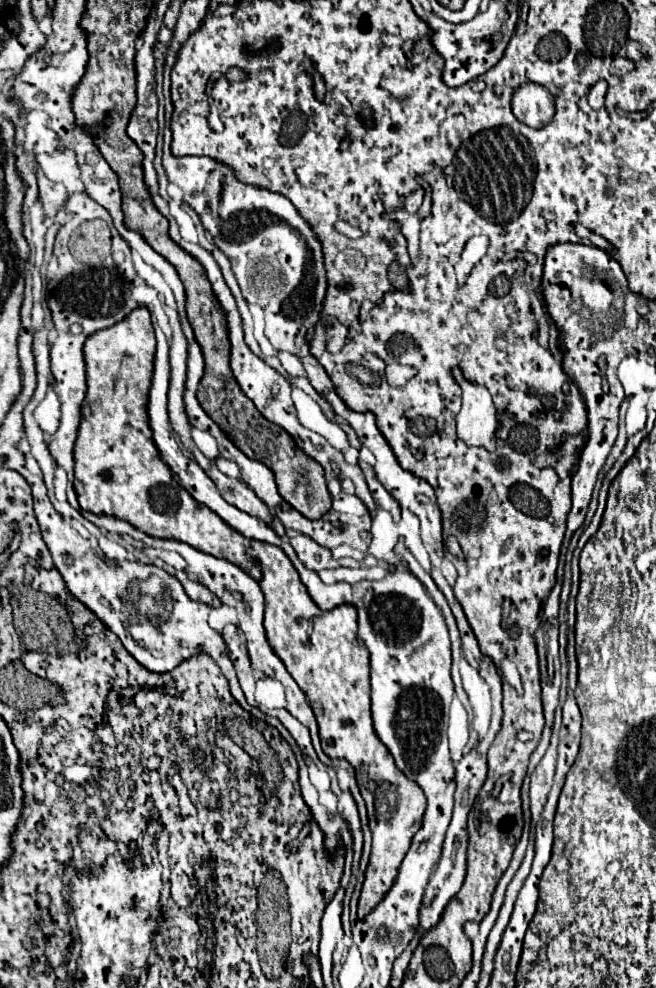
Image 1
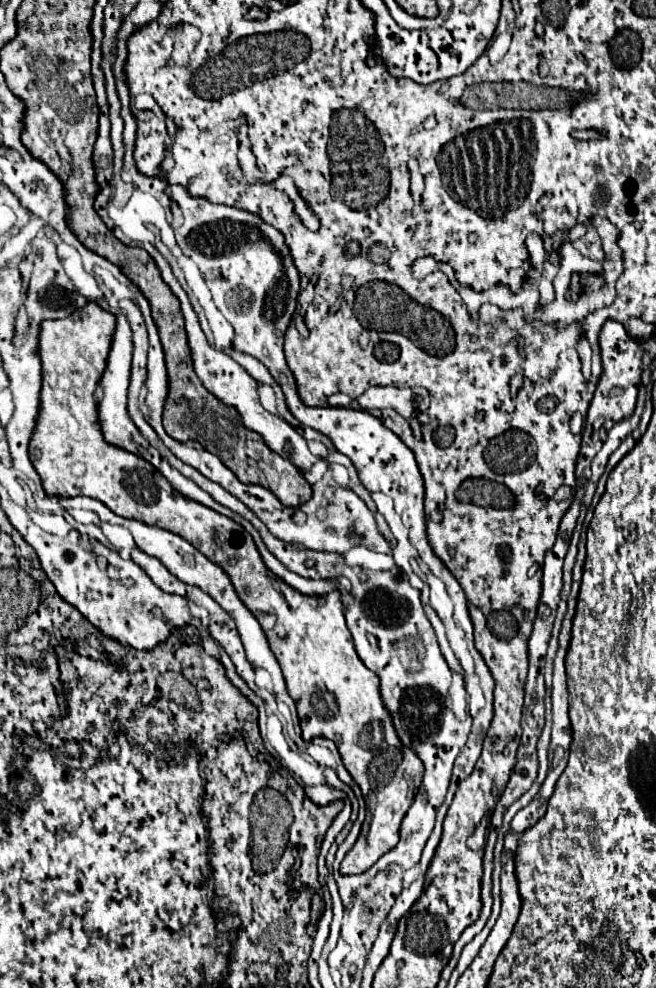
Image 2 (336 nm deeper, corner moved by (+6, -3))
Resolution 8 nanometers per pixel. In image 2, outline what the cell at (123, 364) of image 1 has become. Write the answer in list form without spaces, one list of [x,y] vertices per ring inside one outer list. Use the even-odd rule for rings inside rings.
[[[86,303],[86,307],[74,311],[74,315],[66,319],[42,321],[40,335],[38,335],[38,353],[42,359],[42,395],[40,395],[42,403],[40,403],[34,435],[30,437],[30,461],[34,463],[34,469],[40,475],[42,487],[48,495],[94,497],[120,517],[138,519],[146,525],[158,525],[166,531],[172,531],[184,537],[202,555],[206,555],[212,563],[220,565],[228,573],[240,601],[252,611],[252,615],[262,625],[268,637],[270,649],[282,667],[288,695],[294,699],[296,709],[298,709],[304,741],[310,741],[314,737],[332,739],[340,751],[344,767],[362,789],[362,795],[366,801],[366,819],[362,823],[360,837],[342,859],[340,871],[344,875],[364,873],[398,843],[402,817],[412,805],[414,795],[418,793],[418,787],[422,783],[422,775],[424,775],[422,761],[418,759],[418,755],[414,755],[410,747],[404,747],[402,741],[398,739],[390,713],[386,711],[386,705],[382,703],[378,675],[374,675],[374,671],[370,671],[356,655],[352,635],[344,621],[344,605],[340,601],[340,593],[330,591],[318,597],[308,597],[308,595],[298,593],[296,589],[292,589],[290,585],[286,585],[284,581],[280,581],[268,571],[250,533],[246,533],[242,525],[212,511],[210,507],[204,507],[192,499],[186,499],[182,493],[172,489],[172,485],[154,465],[150,465],[148,461],[144,461],[142,457],[134,453],[128,453],[104,441],[102,429],[98,423],[98,407],[94,401],[94,389],[98,387],[102,371],[106,367],[106,357],[110,351],[114,327],[116,327],[114,315],[100,309],[96,303]]]

